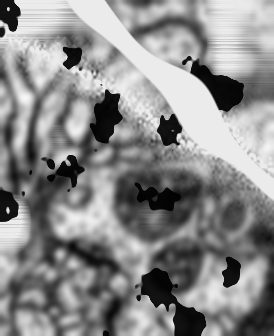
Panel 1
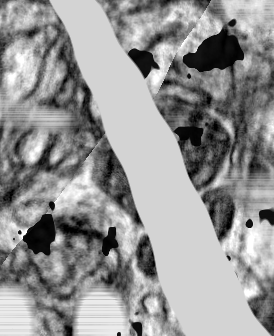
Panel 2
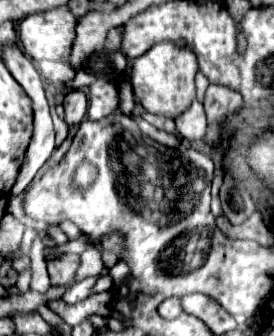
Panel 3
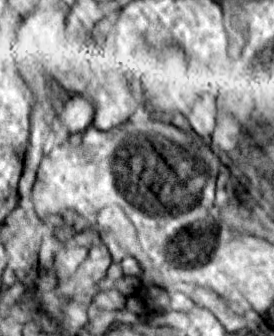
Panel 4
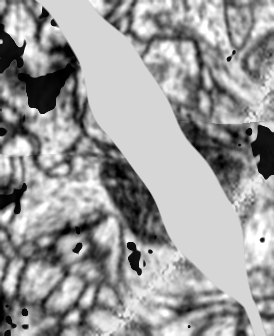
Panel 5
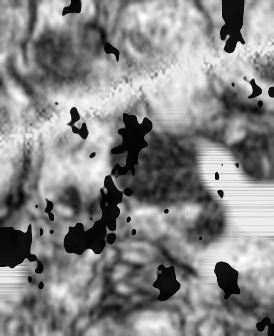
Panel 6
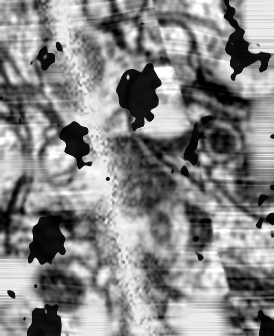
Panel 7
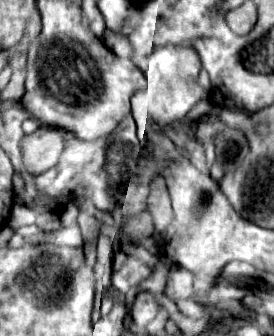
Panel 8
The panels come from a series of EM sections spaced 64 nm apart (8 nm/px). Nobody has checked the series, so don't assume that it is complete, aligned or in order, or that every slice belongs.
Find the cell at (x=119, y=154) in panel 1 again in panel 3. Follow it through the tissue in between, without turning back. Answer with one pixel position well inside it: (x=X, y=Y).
(x=171, y=141)

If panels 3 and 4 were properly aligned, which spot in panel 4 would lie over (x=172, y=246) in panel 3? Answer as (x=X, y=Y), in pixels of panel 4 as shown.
(x=174, y=240)

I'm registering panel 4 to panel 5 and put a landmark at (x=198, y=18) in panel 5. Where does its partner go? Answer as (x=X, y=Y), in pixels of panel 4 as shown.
(x=188, y=33)

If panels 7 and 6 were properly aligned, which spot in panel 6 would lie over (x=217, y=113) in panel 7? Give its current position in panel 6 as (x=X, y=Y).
(x=248, y=133)

